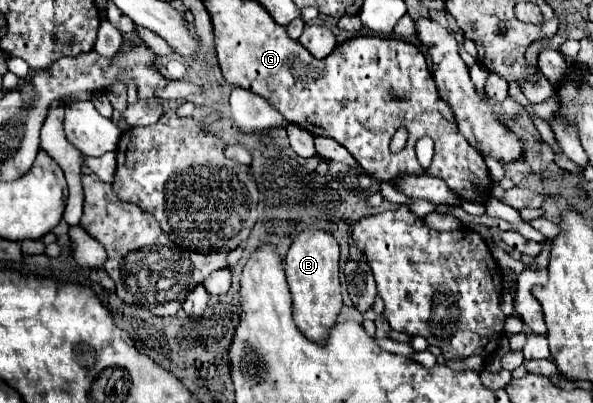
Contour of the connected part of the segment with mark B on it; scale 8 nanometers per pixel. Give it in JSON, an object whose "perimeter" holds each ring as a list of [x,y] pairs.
{"perimeter":[[[305,230],[301,232],[285,258],[285,276],[293,298],[293,320],[297,328],[317,344],[325,344],[329,328],[335,326],[341,312],[341,286],[339,286],[339,244],[329,232]]]}

